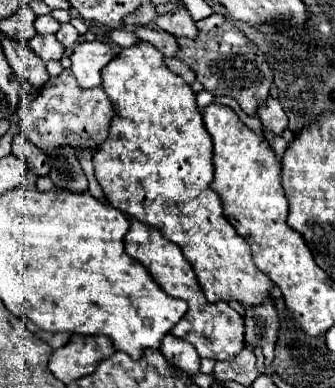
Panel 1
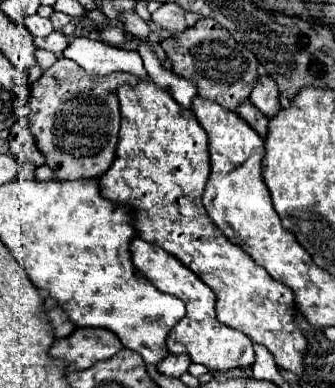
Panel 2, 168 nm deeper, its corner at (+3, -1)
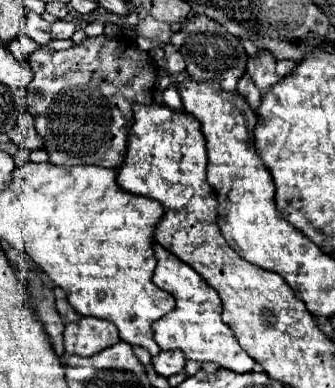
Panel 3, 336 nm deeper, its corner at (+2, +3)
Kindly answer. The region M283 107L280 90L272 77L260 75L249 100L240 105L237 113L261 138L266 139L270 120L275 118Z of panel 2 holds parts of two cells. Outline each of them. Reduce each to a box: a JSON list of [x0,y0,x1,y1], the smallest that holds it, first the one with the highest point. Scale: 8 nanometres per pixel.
[[248,75,284,120],[237,101,270,139]]

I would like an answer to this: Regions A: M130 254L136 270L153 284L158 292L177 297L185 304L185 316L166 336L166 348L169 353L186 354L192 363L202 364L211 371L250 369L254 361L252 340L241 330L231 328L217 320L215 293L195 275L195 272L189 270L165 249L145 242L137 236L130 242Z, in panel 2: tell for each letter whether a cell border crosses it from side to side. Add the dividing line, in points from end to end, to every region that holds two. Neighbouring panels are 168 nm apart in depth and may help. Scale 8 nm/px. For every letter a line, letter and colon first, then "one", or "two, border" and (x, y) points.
A: one

